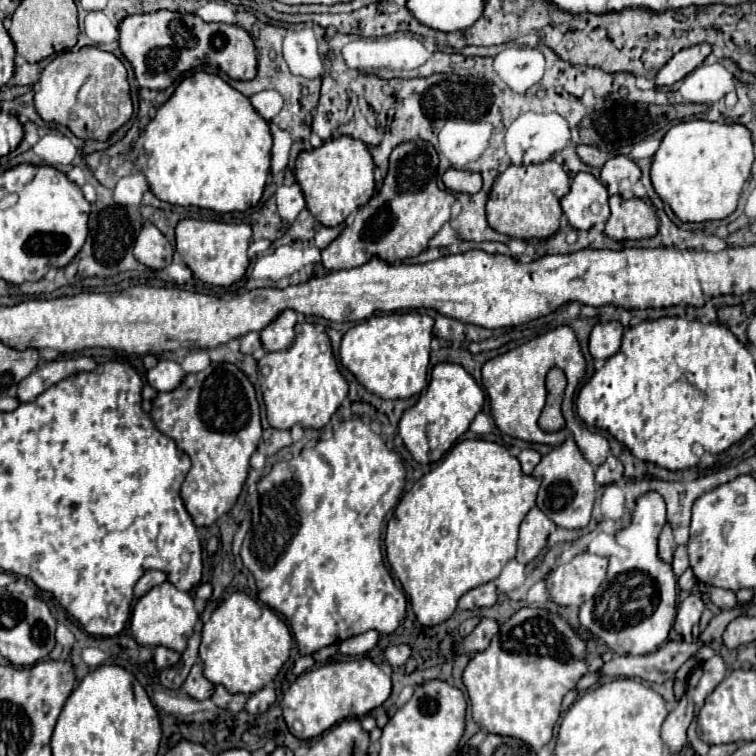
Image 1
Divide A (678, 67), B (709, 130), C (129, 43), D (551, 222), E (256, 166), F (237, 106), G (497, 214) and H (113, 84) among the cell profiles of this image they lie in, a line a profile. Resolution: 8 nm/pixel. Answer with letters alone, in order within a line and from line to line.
A
B
C
D G
E F
H

